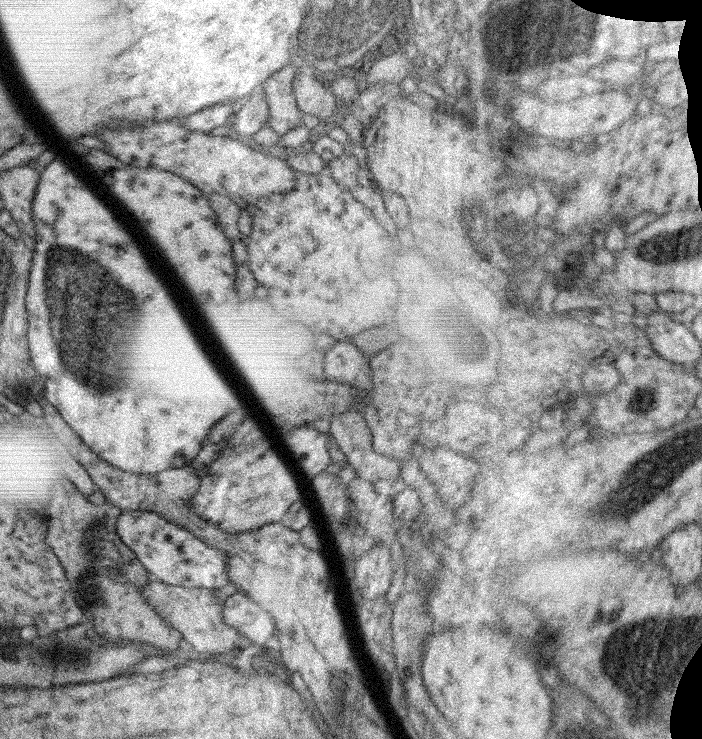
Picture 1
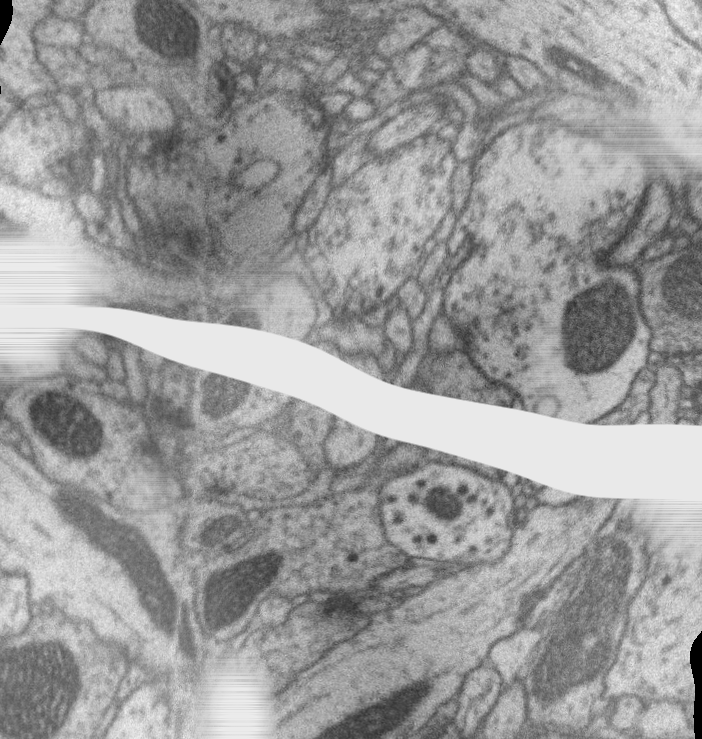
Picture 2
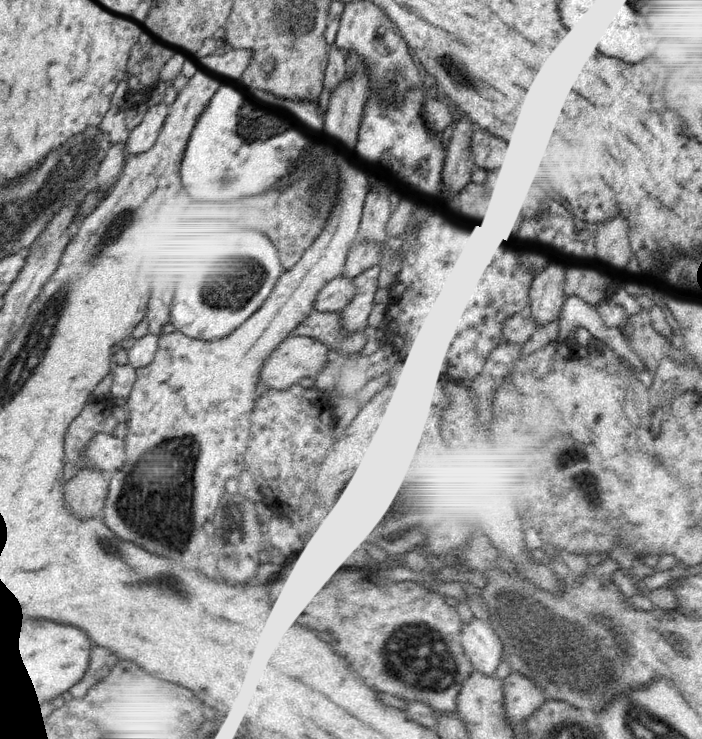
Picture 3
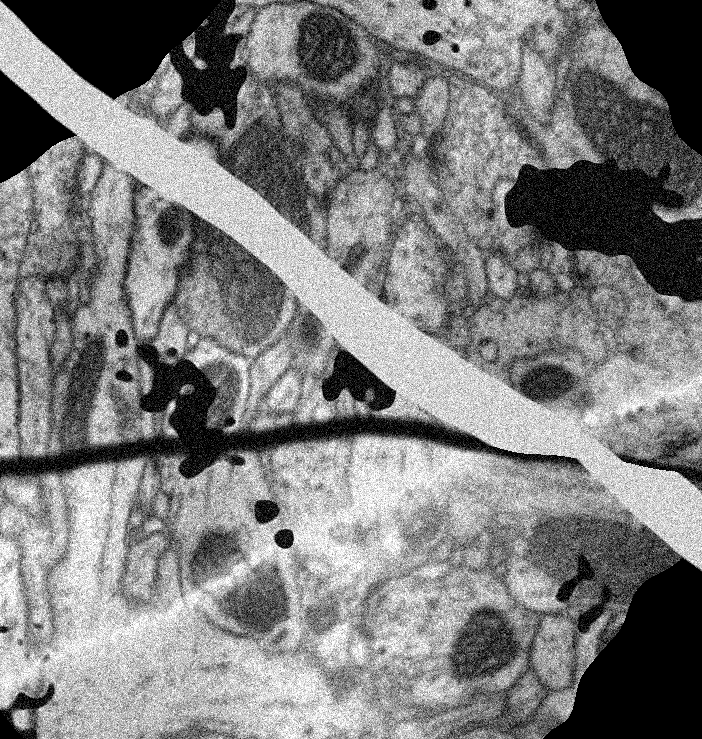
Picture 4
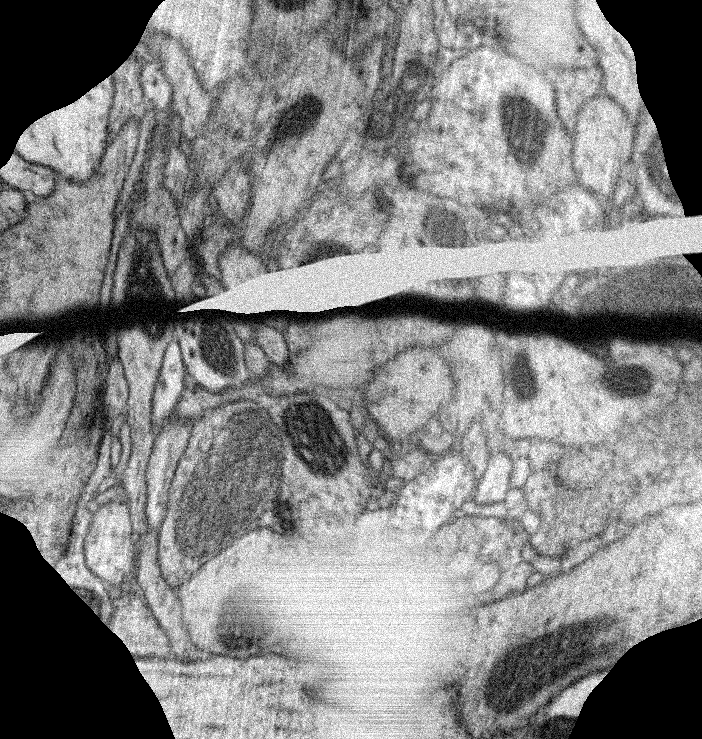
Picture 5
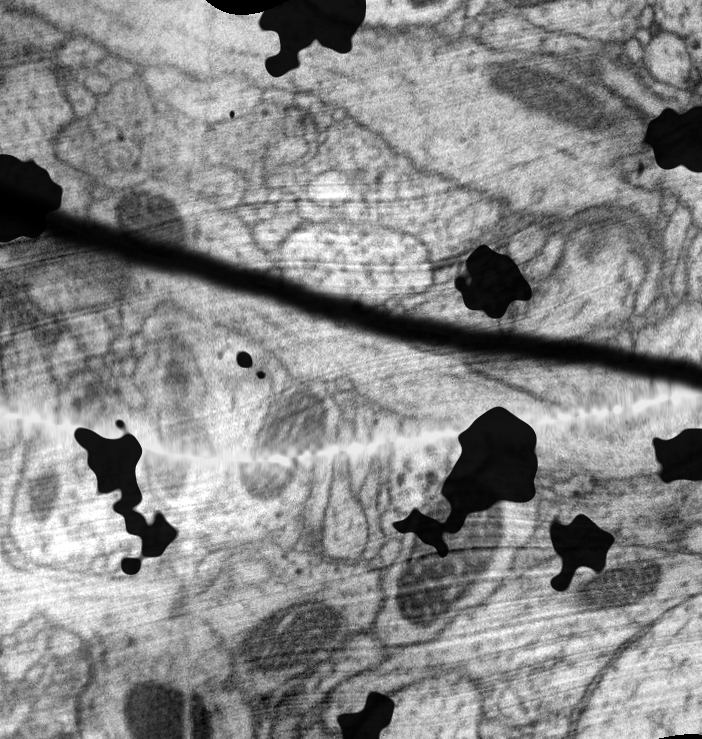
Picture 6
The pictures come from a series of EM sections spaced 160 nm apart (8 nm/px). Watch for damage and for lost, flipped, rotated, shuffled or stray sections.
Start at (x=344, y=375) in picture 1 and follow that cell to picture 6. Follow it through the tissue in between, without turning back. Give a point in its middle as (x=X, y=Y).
(x=345, y=531)

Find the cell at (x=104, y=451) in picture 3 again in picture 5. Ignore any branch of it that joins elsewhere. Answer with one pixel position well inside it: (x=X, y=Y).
(x=192, y=105)

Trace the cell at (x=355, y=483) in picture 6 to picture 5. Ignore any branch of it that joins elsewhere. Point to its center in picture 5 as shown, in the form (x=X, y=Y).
(x=268, y=340)

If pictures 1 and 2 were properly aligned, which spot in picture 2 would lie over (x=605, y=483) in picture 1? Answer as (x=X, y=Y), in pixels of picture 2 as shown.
(x=107, y=513)

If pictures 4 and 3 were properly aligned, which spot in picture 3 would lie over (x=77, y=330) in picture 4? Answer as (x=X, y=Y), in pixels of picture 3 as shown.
(x=122, y=189)

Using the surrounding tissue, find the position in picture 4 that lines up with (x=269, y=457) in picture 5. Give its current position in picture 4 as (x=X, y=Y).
(x=268, y=288)

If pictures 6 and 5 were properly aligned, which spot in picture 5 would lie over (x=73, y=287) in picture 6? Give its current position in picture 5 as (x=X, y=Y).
(x=594, y=283)

